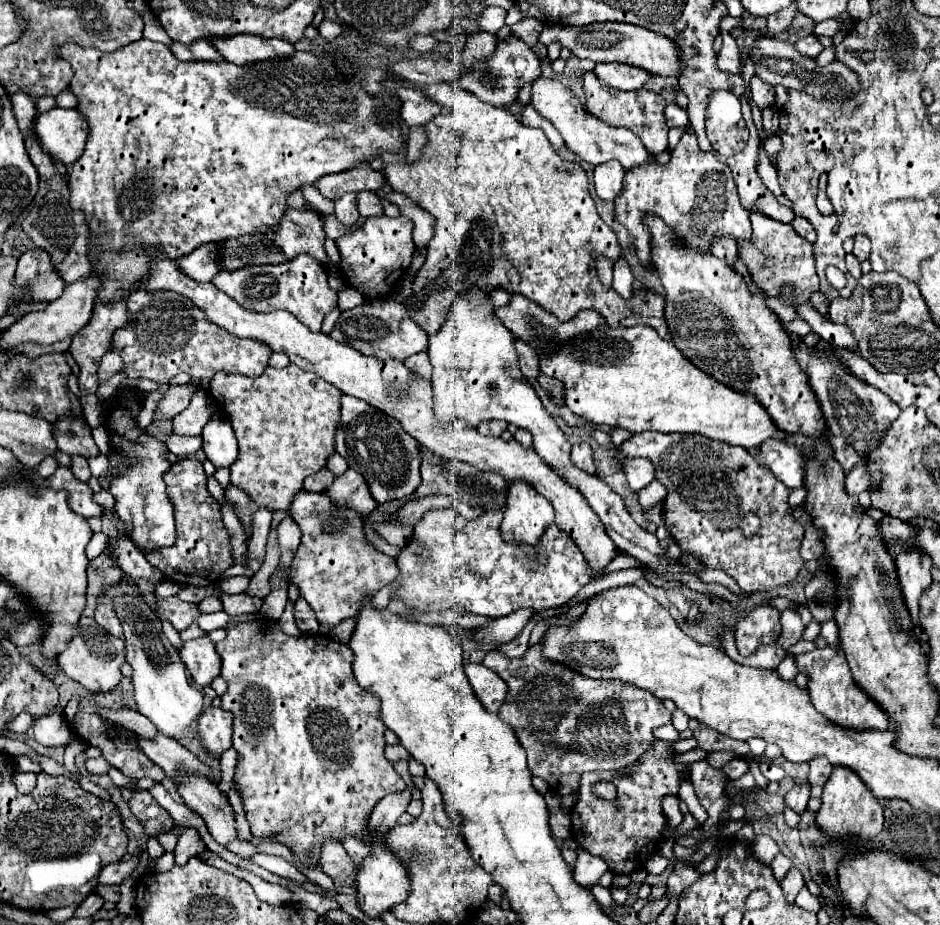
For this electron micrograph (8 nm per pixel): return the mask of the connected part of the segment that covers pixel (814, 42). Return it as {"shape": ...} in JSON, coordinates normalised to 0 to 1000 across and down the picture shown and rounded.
{"shape":[[[867,39],[852,41],[852,43],[848,43],[844,50],[846,50],[846,54],[848,54],[852,61],[856,61],[856,63],[869,63],[869,58],[876,54],[873,45],[871,45]]]}

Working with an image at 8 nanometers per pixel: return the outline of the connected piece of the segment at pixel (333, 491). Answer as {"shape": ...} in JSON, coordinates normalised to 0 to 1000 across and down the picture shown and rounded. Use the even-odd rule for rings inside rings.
{"shape":[[[371,506],[367,512],[359,515],[356,521],[348,528],[348,534],[352,536],[354,543],[359,543],[363,547],[371,547],[371,549],[380,551],[384,558],[393,558],[401,549],[401,543],[393,532],[390,521],[376,506]]]}

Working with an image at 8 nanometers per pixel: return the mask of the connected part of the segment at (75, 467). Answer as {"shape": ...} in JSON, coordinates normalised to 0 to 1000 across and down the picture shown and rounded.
{"shape":[[[76,493],[76,510],[82,517],[86,517],[86,519],[95,519],[97,517],[97,510],[95,510],[93,495],[88,495],[88,493]]]}

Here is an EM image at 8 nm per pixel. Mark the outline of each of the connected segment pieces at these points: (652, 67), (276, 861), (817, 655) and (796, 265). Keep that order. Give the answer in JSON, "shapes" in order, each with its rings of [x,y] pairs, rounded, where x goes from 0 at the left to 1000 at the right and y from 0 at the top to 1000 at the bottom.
{"shapes":[[[[631,24],[622,28],[590,26],[590,28],[578,30],[573,45],[580,50],[584,50],[586,45],[593,45],[599,52],[607,54],[610,61],[627,63],[631,67],[665,67],[671,71],[680,71],[690,76],[697,82],[722,82],[722,76],[724,76],[720,50],[716,48],[716,43],[673,26],[659,26],[659,24]]],[[[269,923],[265,930],[271,932],[271,934],[276,934],[278,938],[282,938],[282,941],[286,941],[286,943],[299,947],[299,949],[312,951],[312,954],[316,954],[316,956],[324,956],[324,954],[329,954],[329,949],[327,949],[322,943],[318,943],[312,934],[307,934],[305,930],[301,930],[301,928],[297,928],[297,925]]],[[[869,701],[859,707],[850,707],[846,711],[848,724],[859,731],[859,744],[863,752],[863,761],[871,772],[876,772],[880,778],[884,778],[890,785],[903,787],[903,789],[946,789],[944,772],[918,750],[918,746],[910,739],[903,718],[899,714],[899,707],[895,701]]],[[[803,225],[803,229],[799,229],[799,242],[801,242],[799,259],[797,262],[786,259],[784,268],[786,268],[786,277],[793,283],[801,305],[818,322],[831,322],[833,311],[841,309],[846,331],[856,329],[863,322],[863,318],[871,314],[871,301],[867,296],[865,266],[856,257],[852,257],[844,249],[841,242],[820,238],[805,225]]]]}

